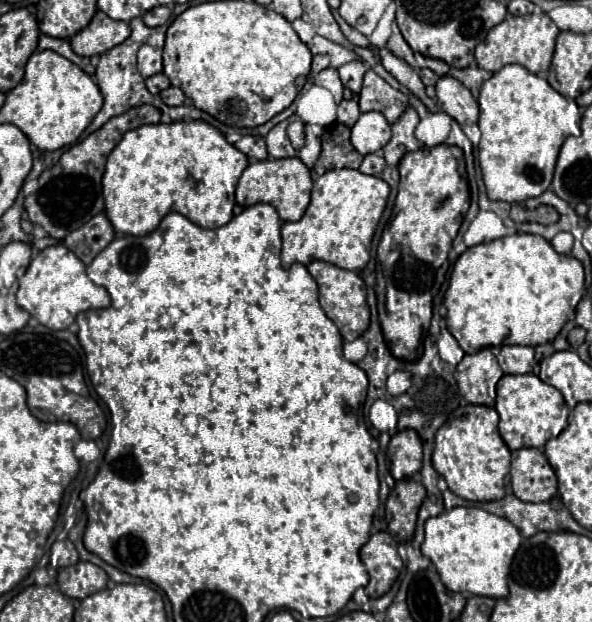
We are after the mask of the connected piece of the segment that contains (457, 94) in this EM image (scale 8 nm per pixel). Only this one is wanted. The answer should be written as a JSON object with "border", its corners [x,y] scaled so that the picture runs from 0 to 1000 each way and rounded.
{"border":[[[748,122],[735,141],[738,141],[742,177],[755,180],[779,203],[806,199],[809,167],[799,158],[799,151],[775,129],[769,129],[762,122]]]}

